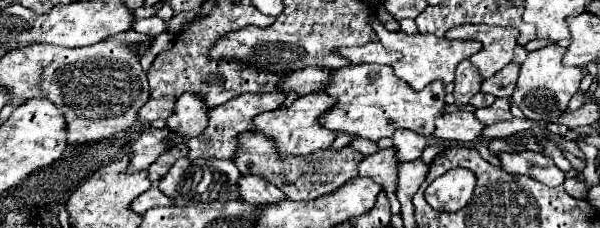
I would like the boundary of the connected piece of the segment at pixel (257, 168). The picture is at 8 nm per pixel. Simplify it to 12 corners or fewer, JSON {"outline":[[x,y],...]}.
{"outline":[[259,132],[233,162],[289,200],[315,200],[355,178],[351,146],[279,158]]}

